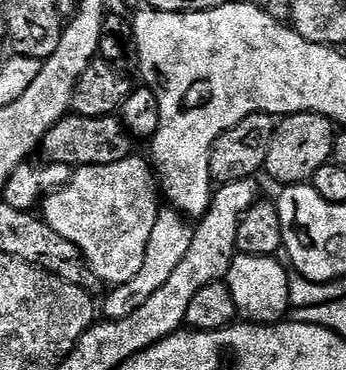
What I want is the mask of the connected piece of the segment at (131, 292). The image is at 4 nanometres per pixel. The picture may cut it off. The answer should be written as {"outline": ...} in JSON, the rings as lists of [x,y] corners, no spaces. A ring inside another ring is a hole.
{"outline":[[[158,210],[155,229],[151,231],[151,241],[147,241],[147,257],[143,257],[143,269],[139,269],[139,273],[135,273],[135,277],[131,277],[131,281],[114,286],[110,290],[113,292],[105,299],[104,318],[131,317],[131,313],[135,313],[135,309],[139,309],[139,305],[147,305],[147,301],[151,301],[151,297],[155,297],[155,293],[159,293],[159,289],[163,289],[163,285],[167,285],[167,281],[171,281],[171,273],[175,273],[179,261],[183,261],[183,257],[187,257],[187,249],[191,249],[194,230],[194,224],[180,211]]]}

